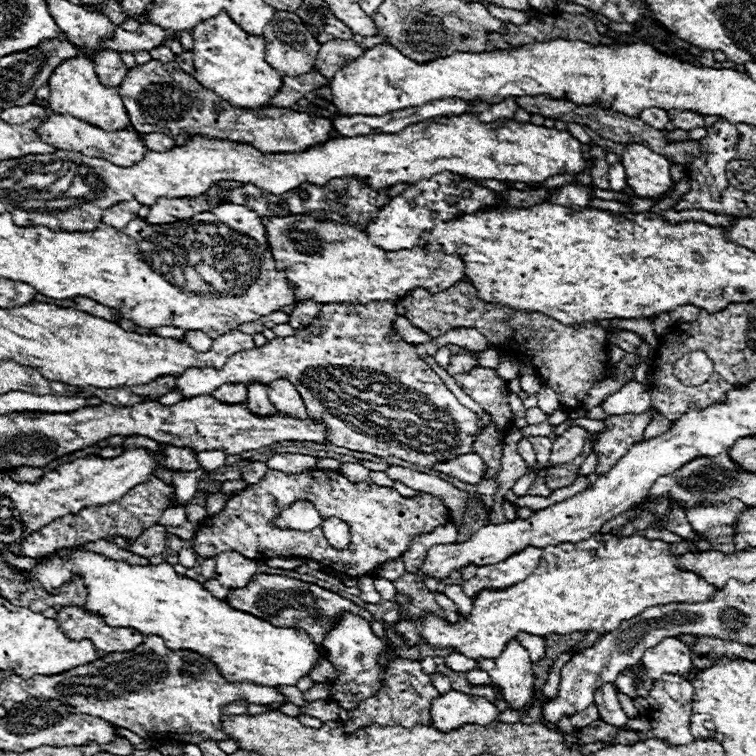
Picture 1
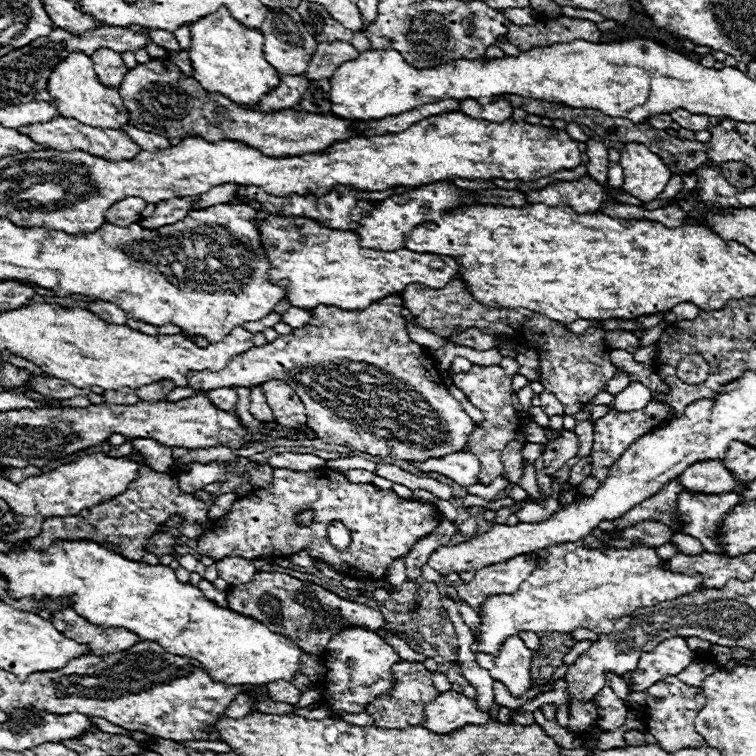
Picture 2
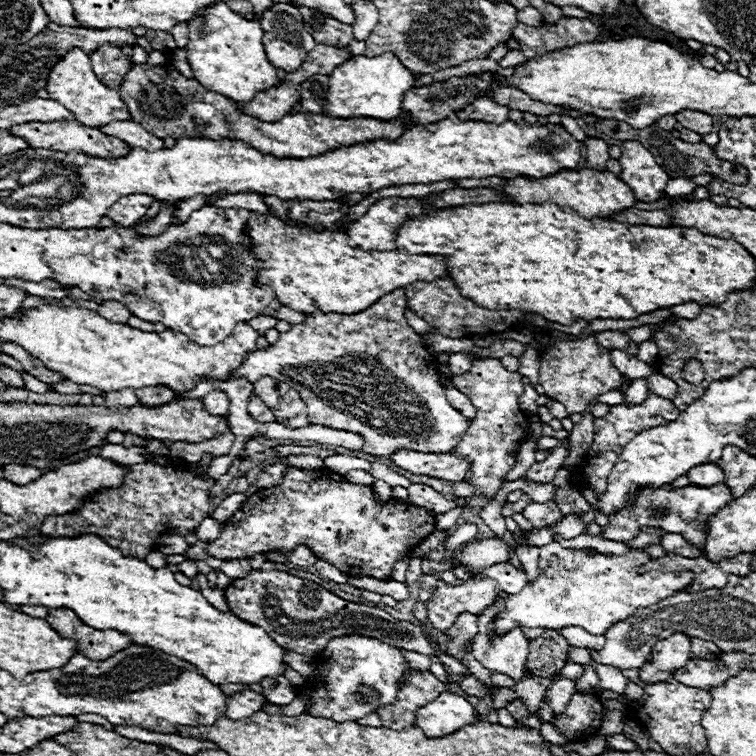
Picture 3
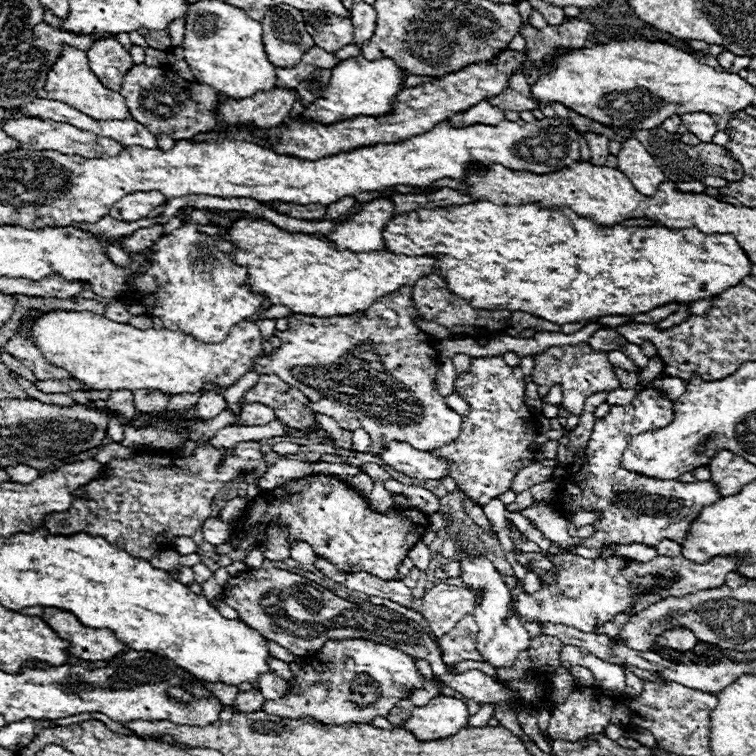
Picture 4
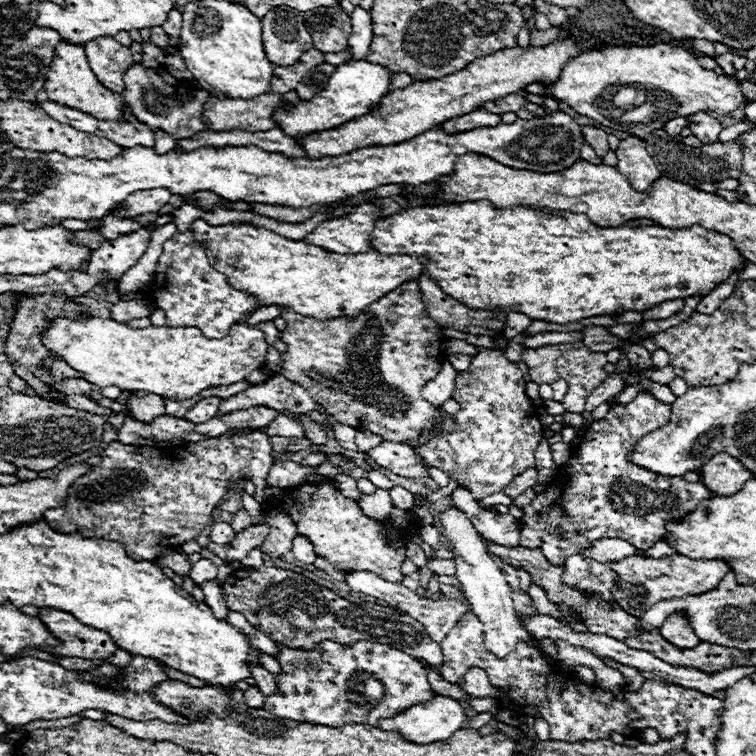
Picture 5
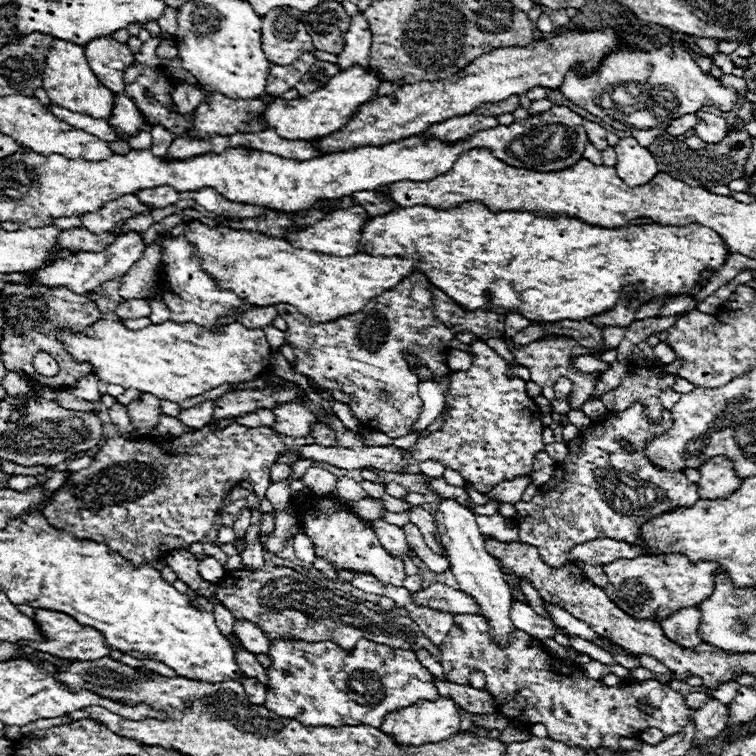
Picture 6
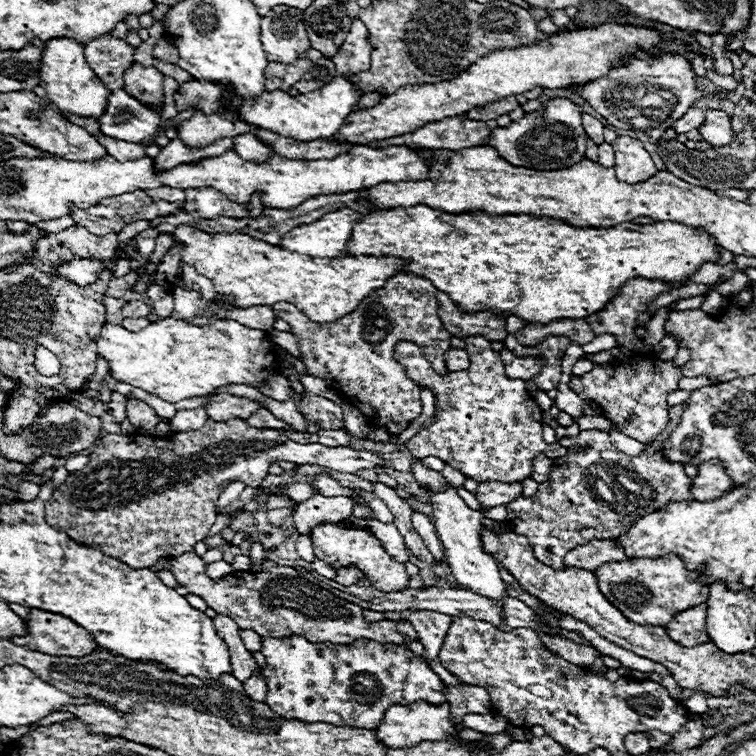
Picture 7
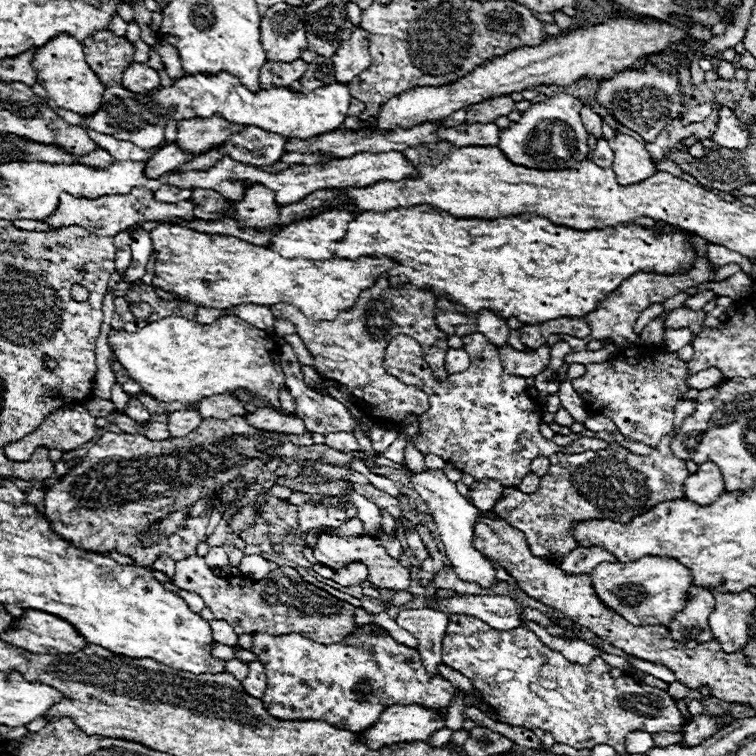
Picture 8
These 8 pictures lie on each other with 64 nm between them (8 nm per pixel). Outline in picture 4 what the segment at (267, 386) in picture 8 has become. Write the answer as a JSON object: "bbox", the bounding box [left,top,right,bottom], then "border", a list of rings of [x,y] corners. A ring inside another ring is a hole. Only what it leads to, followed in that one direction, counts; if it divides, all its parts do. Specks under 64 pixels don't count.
{"bbox":[32,310,264,396],"border":[[[52,310],[52,312],[42,314],[36,320],[36,324],[32,326],[32,340],[50,364],[66,368],[72,374],[72,378],[88,384],[92,390],[142,390],[146,388],[146,390],[166,392],[168,396],[194,394],[208,382],[218,384],[218,386],[232,386],[236,380],[242,378],[242,374],[252,370],[252,364],[258,356],[264,356],[264,350],[262,350],[264,338],[258,326],[250,320],[244,320],[238,326],[234,326],[224,342],[202,344],[200,340],[194,340],[192,336],[184,332],[174,332],[168,328],[138,330],[128,324],[112,322],[92,312]]]}

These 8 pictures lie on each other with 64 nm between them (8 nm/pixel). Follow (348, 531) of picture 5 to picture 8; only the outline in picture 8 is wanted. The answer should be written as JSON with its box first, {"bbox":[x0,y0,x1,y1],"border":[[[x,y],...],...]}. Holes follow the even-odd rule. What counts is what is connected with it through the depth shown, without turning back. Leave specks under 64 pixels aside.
{"bbox":[314,534,410,590],"border":[[[322,534],[316,548],[314,548],[314,558],[332,568],[332,570],[340,570],[344,566],[348,566],[350,562],[362,562],[368,566],[368,580],[376,586],[376,588],[390,588],[390,590],[406,590],[410,586],[410,572],[396,560],[392,560],[386,550],[382,548],[382,544],[378,542],[378,538],[372,536],[352,536],[352,538],[338,538],[332,534]]]}

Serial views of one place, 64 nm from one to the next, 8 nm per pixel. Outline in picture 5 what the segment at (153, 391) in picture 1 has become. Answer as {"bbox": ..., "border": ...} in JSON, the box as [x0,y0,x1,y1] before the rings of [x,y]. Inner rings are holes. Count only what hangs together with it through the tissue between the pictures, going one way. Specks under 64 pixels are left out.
{"bbox":[130,392,164,424],"border":[[[134,392],[130,398],[130,414],[142,424],[152,424],[164,414],[164,398],[150,392]]]}

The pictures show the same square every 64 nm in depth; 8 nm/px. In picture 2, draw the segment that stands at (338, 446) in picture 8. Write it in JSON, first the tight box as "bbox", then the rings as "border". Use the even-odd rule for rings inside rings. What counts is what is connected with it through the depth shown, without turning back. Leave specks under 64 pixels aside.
{"bbox":[260,380,306,428],"border":[[[268,380],[266,384],[260,384],[266,402],[270,404],[274,418],[278,424],[286,428],[294,428],[298,424],[306,424],[306,414],[304,414],[304,404],[298,398],[298,394],[282,380]]]}

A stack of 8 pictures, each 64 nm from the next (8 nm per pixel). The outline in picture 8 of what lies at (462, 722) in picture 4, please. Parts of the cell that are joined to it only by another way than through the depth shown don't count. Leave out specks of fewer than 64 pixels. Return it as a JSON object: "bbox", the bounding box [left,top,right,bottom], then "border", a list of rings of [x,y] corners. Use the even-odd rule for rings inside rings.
{"bbox":[360,704,444,748],"border":[[[418,704],[410,706],[388,706],[376,724],[360,732],[360,740],[370,744],[370,748],[380,748],[384,744],[400,742],[426,742],[430,734],[444,726],[442,714],[438,710],[422,708]]]}

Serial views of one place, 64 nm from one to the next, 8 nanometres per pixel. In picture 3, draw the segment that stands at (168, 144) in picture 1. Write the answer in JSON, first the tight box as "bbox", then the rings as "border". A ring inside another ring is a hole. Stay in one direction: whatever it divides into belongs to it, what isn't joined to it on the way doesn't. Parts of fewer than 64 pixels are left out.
{"bbox":[98,120,164,150],"border":[[[118,120],[118,122],[110,122],[100,126],[98,130],[102,132],[110,132],[112,136],[118,136],[120,140],[124,140],[126,144],[130,144],[130,148],[146,148],[146,150],[160,150],[164,148],[162,138],[150,134],[148,130],[144,130],[138,122],[134,120]]]}

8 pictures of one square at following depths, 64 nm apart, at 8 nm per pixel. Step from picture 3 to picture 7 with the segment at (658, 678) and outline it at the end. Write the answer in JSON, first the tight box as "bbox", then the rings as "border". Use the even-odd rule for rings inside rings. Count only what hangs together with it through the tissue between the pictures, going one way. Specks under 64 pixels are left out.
{"bbox":[666,602,710,648],"border":[[[702,602],[688,610],[678,612],[670,624],[666,624],[666,632],[678,644],[686,644],[686,648],[694,648],[694,644],[702,644],[702,640],[710,640],[706,636],[706,610],[708,604]]]}

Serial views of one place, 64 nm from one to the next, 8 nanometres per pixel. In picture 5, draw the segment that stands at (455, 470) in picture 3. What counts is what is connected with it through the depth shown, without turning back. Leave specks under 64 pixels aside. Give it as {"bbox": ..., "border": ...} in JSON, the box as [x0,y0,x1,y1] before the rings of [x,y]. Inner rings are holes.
{"bbox":[364,442,428,478],"border":[[[382,442],[380,446],[364,452],[364,456],[374,460],[376,466],[388,468],[398,476],[408,476],[408,478],[428,476],[426,464],[420,462],[420,458],[414,454],[414,448],[400,442]]]}

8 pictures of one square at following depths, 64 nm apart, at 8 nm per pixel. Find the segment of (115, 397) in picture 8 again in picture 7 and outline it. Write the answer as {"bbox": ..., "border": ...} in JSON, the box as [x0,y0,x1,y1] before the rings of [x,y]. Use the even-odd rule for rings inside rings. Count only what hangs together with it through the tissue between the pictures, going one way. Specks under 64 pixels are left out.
{"bbox":[108,392,127,422],"border":[[[112,392],[108,408],[110,408],[110,414],[116,418],[116,422],[122,422],[122,420],[126,419],[126,402],[127,398],[124,394]]]}

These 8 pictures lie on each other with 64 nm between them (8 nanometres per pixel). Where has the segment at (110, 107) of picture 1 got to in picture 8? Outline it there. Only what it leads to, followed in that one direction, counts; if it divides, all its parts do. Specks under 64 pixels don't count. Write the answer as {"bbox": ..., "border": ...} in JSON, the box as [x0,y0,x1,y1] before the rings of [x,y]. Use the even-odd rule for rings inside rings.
{"bbox":[34,36,102,114],"border":[[[54,36],[54,40],[48,40],[44,46],[40,46],[34,52],[34,70],[36,80],[42,84],[48,92],[48,96],[66,110],[78,112],[78,114],[94,114],[102,102],[102,82],[98,76],[90,70],[90,66],[84,60],[82,44],[74,40],[74,36]]]}

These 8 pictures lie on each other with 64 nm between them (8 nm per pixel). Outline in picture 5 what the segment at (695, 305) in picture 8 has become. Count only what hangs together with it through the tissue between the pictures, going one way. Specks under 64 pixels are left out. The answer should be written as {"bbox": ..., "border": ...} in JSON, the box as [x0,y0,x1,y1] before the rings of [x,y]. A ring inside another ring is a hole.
{"bbox":[644,300,684,320],"border":[[[666,300],[666,302],[658,304],[658,308],[644,312],[644,320],[664,320],[664,318],[680,312],[682,306],[684,306],[684,300]]]}

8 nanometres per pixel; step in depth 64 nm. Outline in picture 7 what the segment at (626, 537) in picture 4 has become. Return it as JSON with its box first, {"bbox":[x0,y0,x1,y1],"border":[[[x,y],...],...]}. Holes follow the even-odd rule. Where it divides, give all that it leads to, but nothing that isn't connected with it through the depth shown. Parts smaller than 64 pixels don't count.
{"bbox":[504,426,694,570],"border":[[[672,426],[666,428],[664,434],[660,434],[656,438],[656,446],[650,444],[650,448],[640,454],[640,456],[628,456],[624,452],[620,452],[612,442],[610,442],[610,434],[608,432],[600,432],[600,430],[582,430],[578,436],[564,436],[558,442],[562,446],[568,448],[568,454],[562,458],[554,458],[552,460],[552,470],[548,474],[548,480],[540,484],[538,492],[530,498],[526,496],[518,496],[516,500],[504,504],[508,516],[506,522],[510,524],[510,528],[522,536],[528,538],[534,556],[538,560],[542,560],[544,564],[560,570],[564,566],[564,556],[576,548],[582,546],[590,540],[600,540],[600,538],[614,538],[624,534],[632,522],[640,520],[642,516],[656,512],[658,508],[666,506],[668,502],[682,502],[682,500],[694,500],[692,492],[690,492],[690,478],[684,472],[684,464],[672,464],[670,460],[664,458],[662,454],[662,444],[664,440],[670,436]],[[578,444],[590,444],[590,448],[576,452],[574,446]],[[640,478],[642,482],[646,482],[646,486],[650,488],[640,488]]]}

